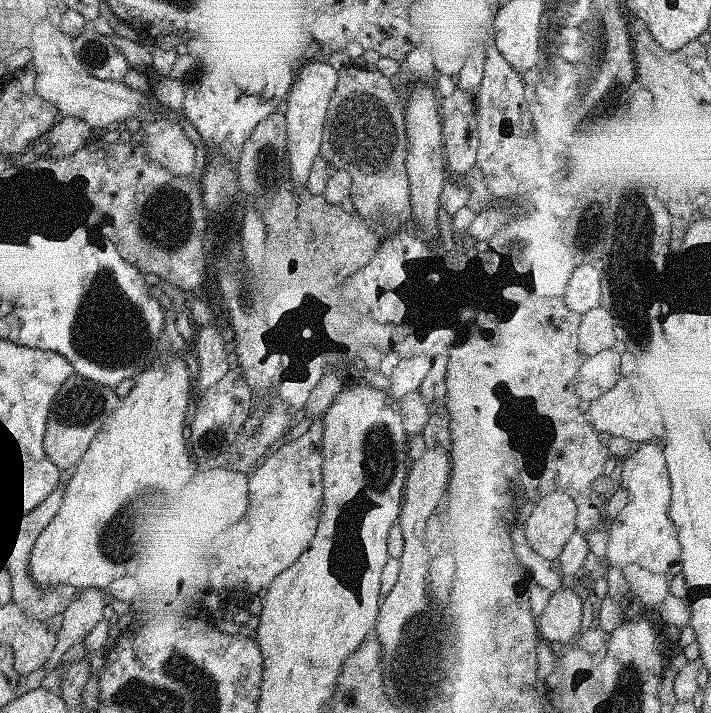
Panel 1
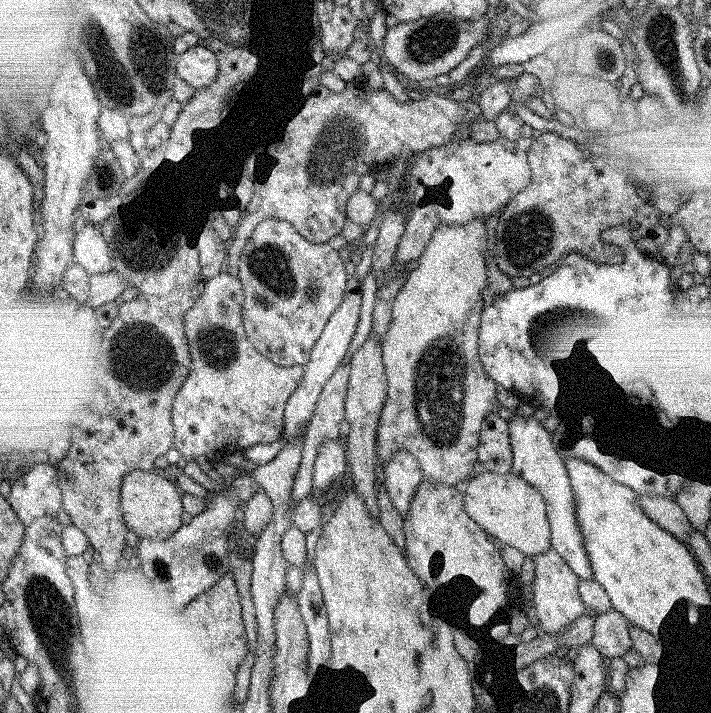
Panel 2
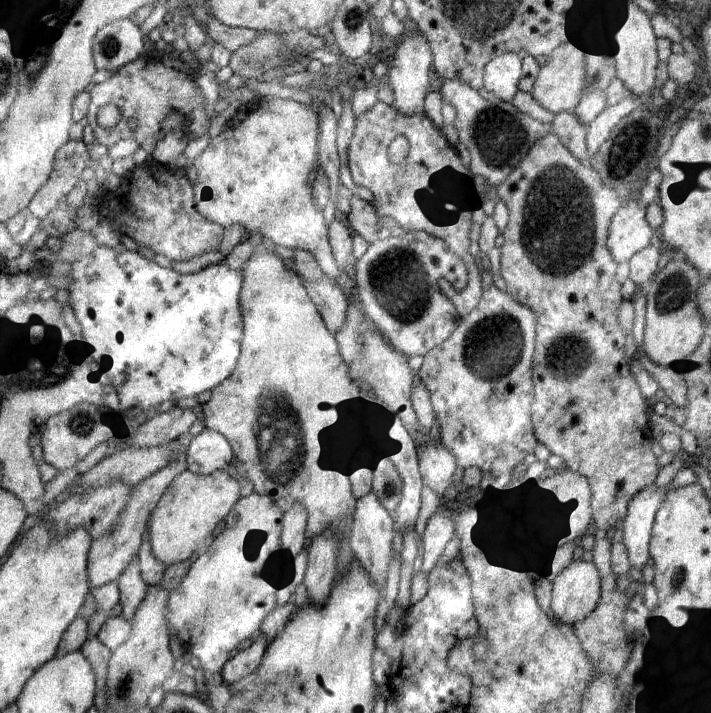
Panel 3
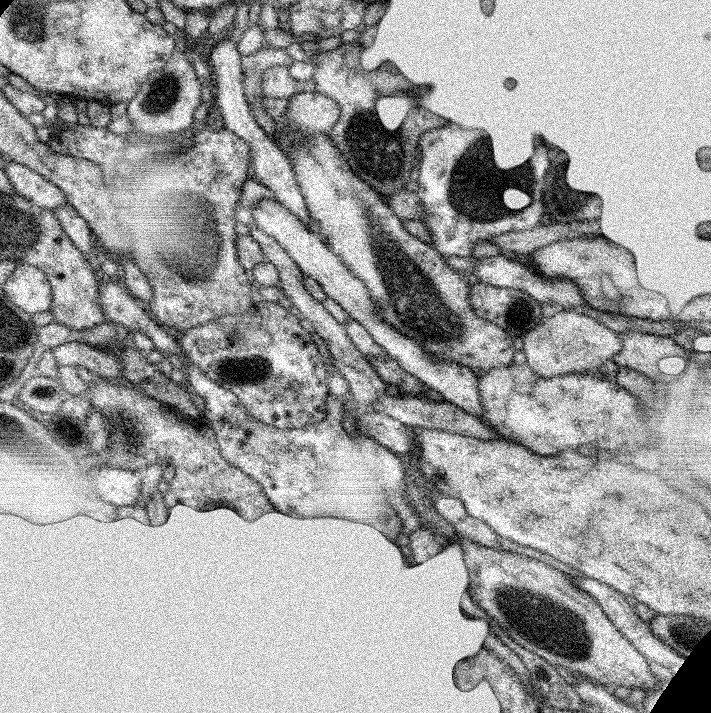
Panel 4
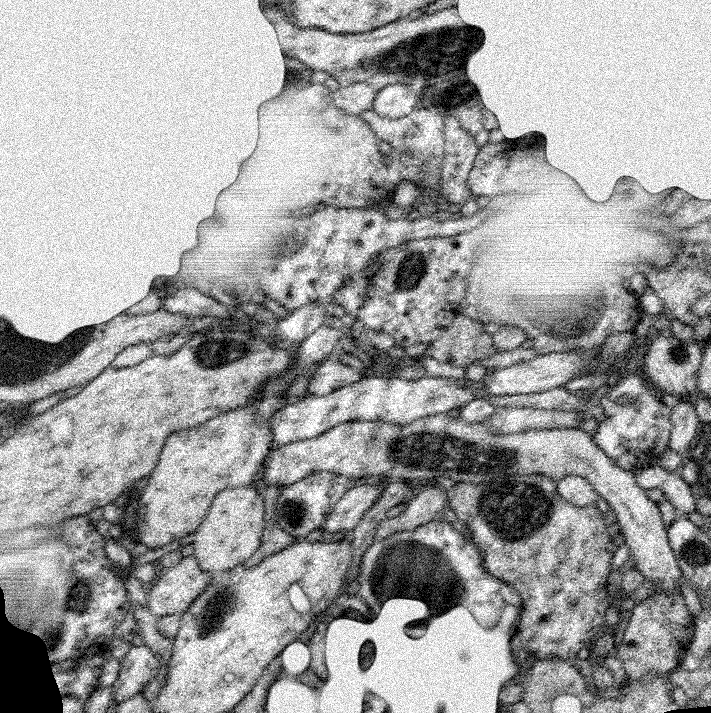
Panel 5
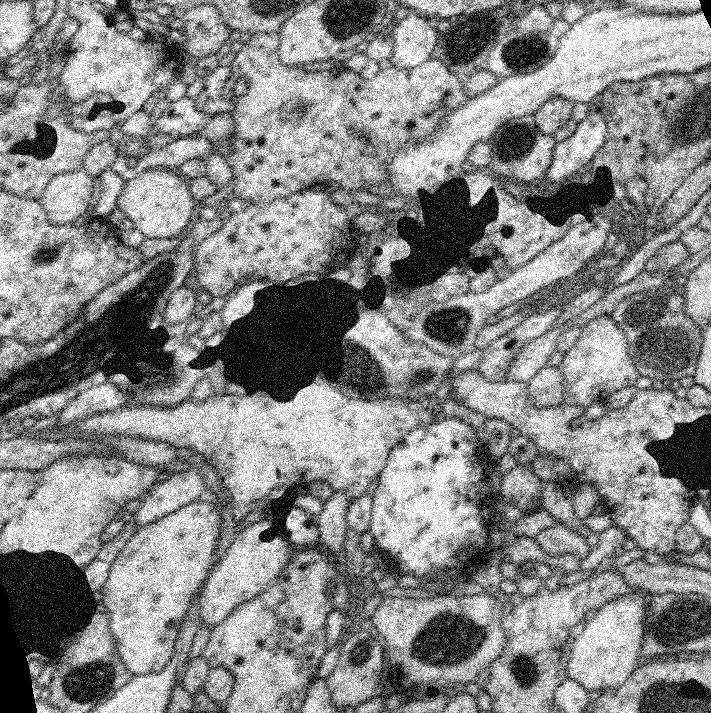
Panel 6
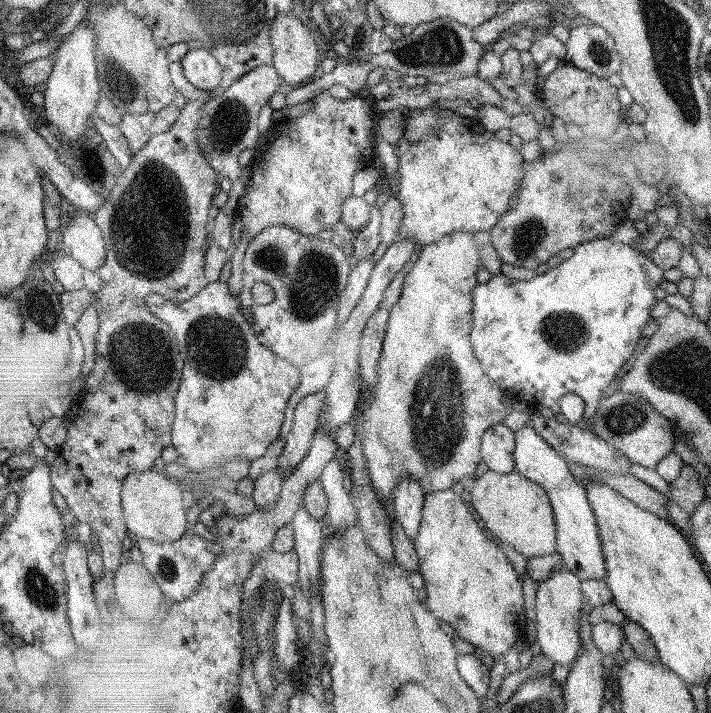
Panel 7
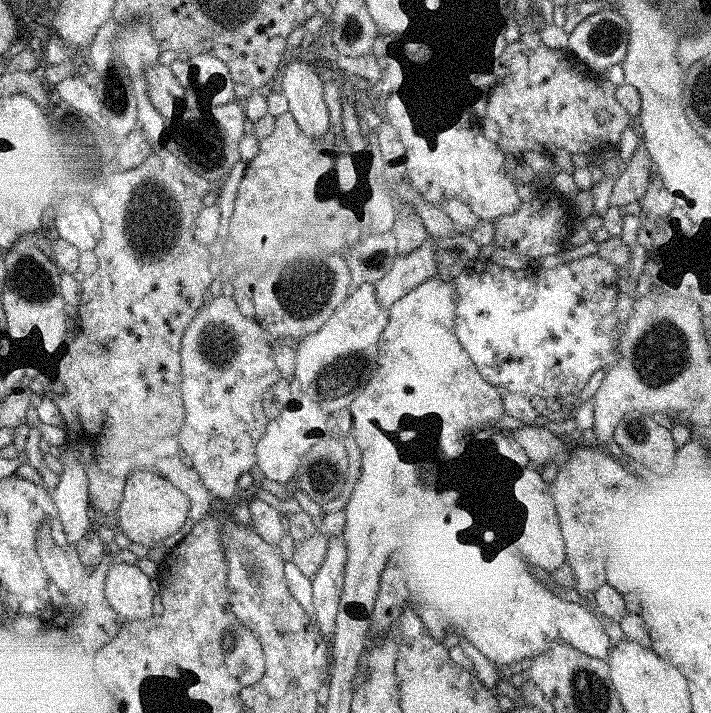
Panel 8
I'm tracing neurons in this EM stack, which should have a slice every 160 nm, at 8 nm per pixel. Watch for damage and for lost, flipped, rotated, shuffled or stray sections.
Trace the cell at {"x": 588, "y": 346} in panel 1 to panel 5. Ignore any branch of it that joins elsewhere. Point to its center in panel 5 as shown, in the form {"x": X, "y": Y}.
{"x": 352, "y": 100}

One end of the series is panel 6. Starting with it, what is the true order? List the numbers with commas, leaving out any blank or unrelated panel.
6, 8, 3, 7, 2, 4, 5, 1

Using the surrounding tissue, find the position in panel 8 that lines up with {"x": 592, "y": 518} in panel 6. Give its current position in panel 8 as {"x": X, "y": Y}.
{"x": 577, "y": 175}

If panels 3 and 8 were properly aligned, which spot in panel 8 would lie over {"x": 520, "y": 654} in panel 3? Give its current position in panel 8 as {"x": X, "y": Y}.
{"x": 190, "y": 654}

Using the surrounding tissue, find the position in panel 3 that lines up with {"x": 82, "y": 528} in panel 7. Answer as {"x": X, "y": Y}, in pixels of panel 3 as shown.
{"x": 628, "y": 528}

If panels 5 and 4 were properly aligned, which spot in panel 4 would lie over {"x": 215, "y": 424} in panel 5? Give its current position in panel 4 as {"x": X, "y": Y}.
{"x": 495, "y": 425}

